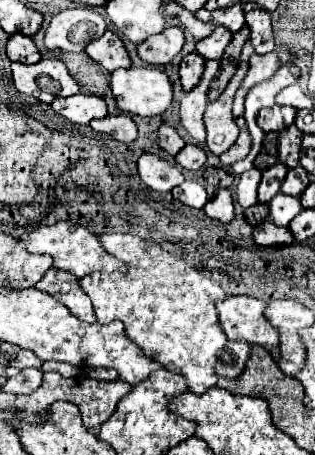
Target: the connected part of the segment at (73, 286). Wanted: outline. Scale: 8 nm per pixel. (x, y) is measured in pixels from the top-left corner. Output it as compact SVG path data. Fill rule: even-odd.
M51 268L37 284L35 288L55 296L55 300L63 302L79 320L83 322L95 322L95 312L91 306L91 300L79 286L79 278L71 276L71 272L63 272L59 268Z

